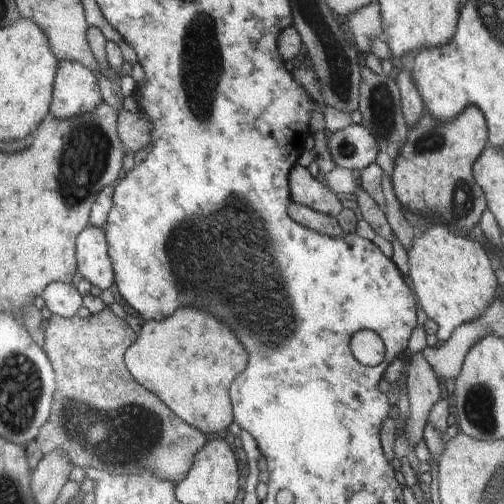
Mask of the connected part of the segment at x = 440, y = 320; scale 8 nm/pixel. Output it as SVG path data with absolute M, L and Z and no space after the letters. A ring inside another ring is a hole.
M446 225L426 226L422 236L414 238L406 255L415 296L426 318L437 324L434 335L439 340L446 341L459 325L480 317L495 297L497 281L485 248L467 236L451 232Z

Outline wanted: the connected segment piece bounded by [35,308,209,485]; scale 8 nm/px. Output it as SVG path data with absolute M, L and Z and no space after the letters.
M107 308L103 312L91 314L90 318L83 319L79 315L76 317L66 319L65 317L53 314L49 320L48 329L45 331L45 350L48 357L53 360L53 368L57 368L57 380L61 380L61 384L57 386L57 404L53 404L53 420L49 420L49 424L44 424L40 428L40 434L37 435L35 442L41 449L44 455L50 455L55 451L63 451L64 455L72 462L73 466L79 466L84 471L87 469L99 469L100 471L109 471L112 473L142 473L143 471L150 470L156 477L164 481L172 482L178 485L186 479L189 470L195 460L197 453L201 452L204 444L209 441L209 438L192 425L185 424L185 421L177 416L177 413L171 412L171 408L167 404L163 404L153 392L145 388L140 382L135 380L132 372L128 369L126 363L126 355L128 348L131 348L138 339L138 334L131 330L131 326L125 320L121 320L113 314L111 309Z

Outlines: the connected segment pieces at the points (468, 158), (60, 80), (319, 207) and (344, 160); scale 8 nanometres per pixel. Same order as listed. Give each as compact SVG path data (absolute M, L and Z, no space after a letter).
M399 68L396 82L400 109L406 124L406 139L396 156L390 176L392 189L402 210L423 216L435 214L461 231L470 231L486 207L484 194L472 175L472 164L486 146L486 124L481 112L467 107L459 116L442 123L424 110L410 77Z
M73 59L59 60L50 108L55 119L92 113L103 102L97 75L87 65Z
M304 161L296 162L288 172L290 200L321 214L335 217L342 209L335 193L309 175Z
M351 123L327 135L326 155L331 158L335 166L350 171L361 171L374 161L378 144L372 132L363 125Z

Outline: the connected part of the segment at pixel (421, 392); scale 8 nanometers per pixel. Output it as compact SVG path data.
M420 352L408 355L406 377L410 415L403 435L411 442L417 442L422 438L422 425L428 412L440 397L441 384Z

